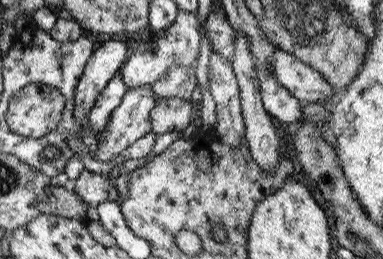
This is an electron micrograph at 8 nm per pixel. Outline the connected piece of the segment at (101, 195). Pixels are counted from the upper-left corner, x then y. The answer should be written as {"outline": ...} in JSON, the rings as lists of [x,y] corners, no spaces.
{"outline":[[[84,168],[74,181],[68,186],[73,188],[73,192],[88,206],[96,207],[103,201],[112,199],[110,197],[110,184],[114,188],[113,177],[102,176]]]}

